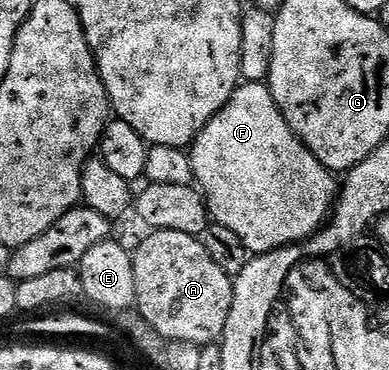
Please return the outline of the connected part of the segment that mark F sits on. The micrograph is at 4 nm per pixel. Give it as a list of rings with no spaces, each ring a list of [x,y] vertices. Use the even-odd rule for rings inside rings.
[[[241,83],[240,87],[236,89],[236,93],[230,98],[230,102],[226,102],[226,106],[222,106],[222,110],[196,135],[195,140],[193,140],[190,145],[190,155],[192,158],[192,175],[195,183],[198,185],[199,191],[203,195],[204,201],[208,203],[209,217],[211,217],[215,223],[226,226],[226,230],[234,230],[234,234],[238,234],[238,238],[242,238],[242,246],[246,246],[246,250],[250,254],[273,252],[274,250],[285,248],[291,244],[303,244],[304,241],[309,240],[315,232],[319,232],[320,229],[328,223],[329,216],[332,215],[332,210],[338,195],[337,177],[329,168],[322,166],[322,162],[318,162],[318,158],[314,158],[314,154],[310,154],[310,150],[306,145],[290,130],[286,118],[282,118],[278,106],[270,94],[267,83]]]

